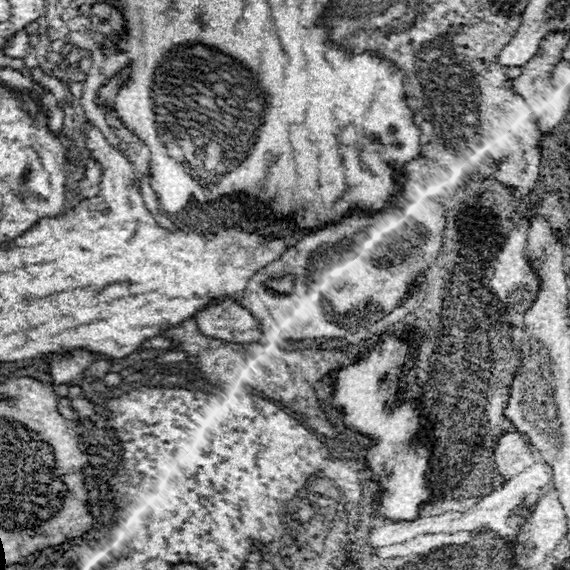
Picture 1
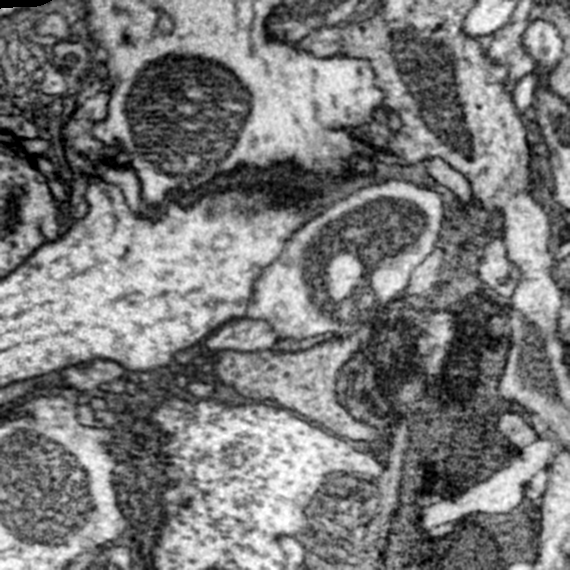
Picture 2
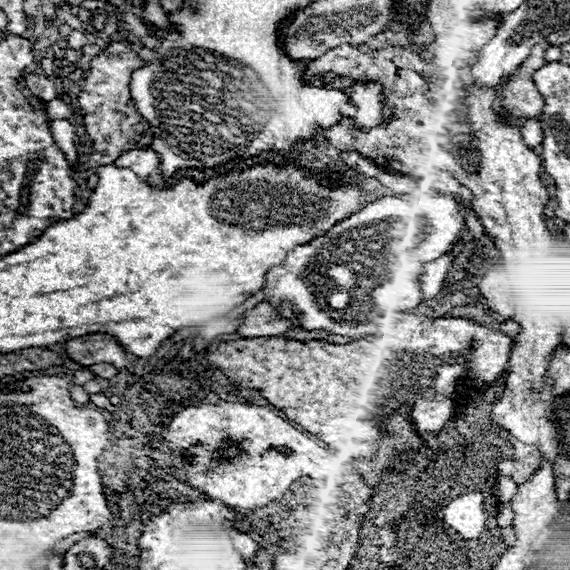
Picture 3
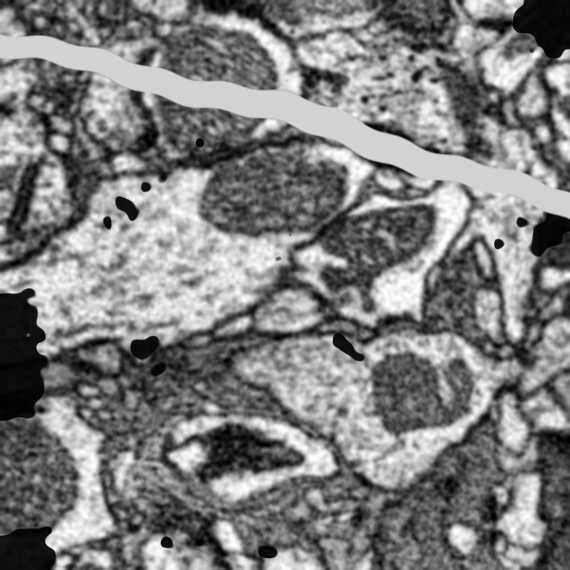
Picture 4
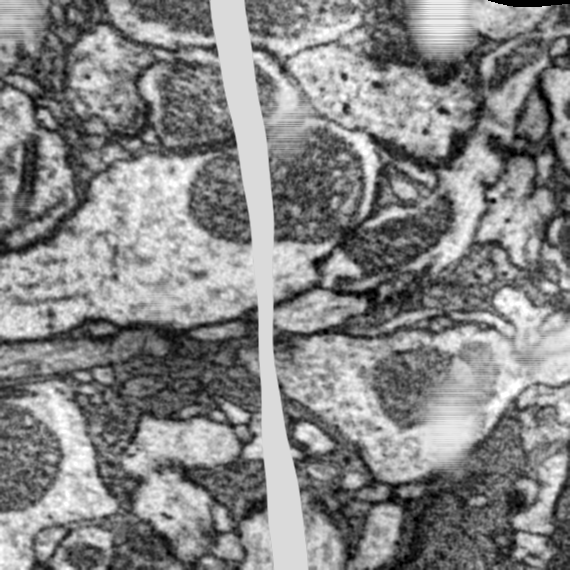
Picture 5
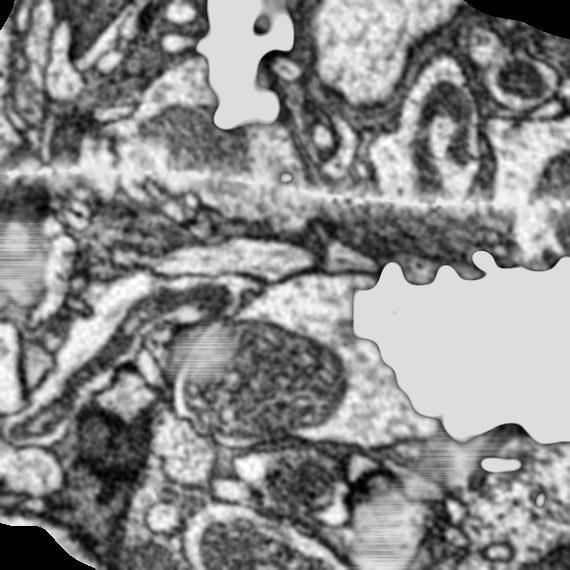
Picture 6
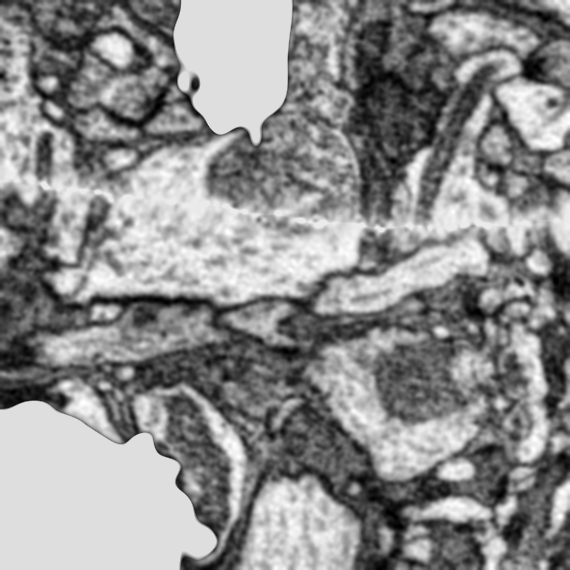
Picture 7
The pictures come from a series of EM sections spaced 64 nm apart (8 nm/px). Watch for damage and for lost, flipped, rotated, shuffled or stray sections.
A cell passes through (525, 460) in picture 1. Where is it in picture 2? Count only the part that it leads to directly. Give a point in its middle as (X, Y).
(518, 432)

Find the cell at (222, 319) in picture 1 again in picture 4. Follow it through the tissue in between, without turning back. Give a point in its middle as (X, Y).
(290, 311)

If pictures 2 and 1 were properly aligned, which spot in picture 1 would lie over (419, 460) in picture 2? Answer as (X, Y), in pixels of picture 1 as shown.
(399, 475)

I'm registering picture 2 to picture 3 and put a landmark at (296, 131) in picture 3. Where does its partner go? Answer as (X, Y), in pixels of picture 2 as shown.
(277, 122)

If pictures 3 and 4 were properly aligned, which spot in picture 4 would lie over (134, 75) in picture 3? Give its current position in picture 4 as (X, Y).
(139, 58)

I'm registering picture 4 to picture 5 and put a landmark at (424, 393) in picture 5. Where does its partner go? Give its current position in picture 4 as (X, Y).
(414, 403)

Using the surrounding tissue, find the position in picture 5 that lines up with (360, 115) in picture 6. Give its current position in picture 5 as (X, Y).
(256, 472)

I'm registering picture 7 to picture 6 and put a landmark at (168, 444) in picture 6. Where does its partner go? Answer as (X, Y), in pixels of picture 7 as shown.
(338, 102)

